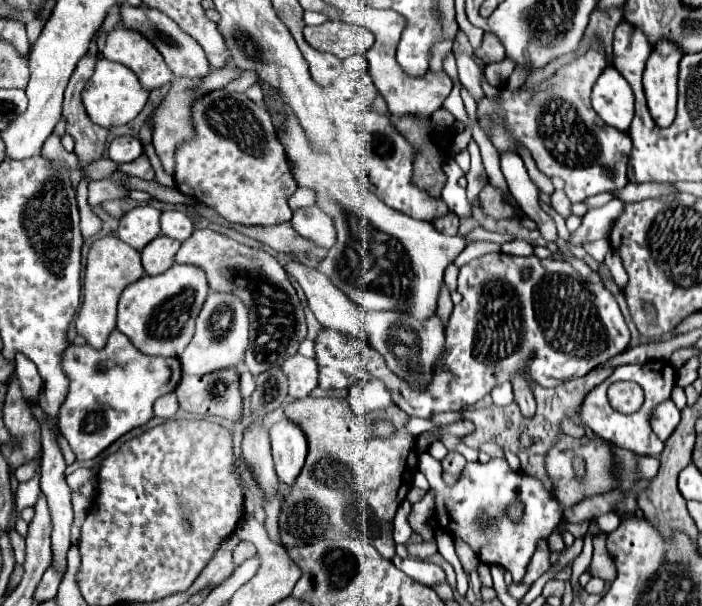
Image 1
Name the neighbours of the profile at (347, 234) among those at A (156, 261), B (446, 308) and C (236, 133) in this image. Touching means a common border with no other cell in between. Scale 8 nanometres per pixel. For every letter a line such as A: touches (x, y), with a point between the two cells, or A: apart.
A: apart
B: touches (438, 295)
C: touches (287, 157)

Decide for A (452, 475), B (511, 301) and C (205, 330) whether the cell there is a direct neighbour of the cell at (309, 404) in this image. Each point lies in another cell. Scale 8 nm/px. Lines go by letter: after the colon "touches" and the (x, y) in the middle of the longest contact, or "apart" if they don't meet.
A: apart
B: touches (402, 410)
C: apart

